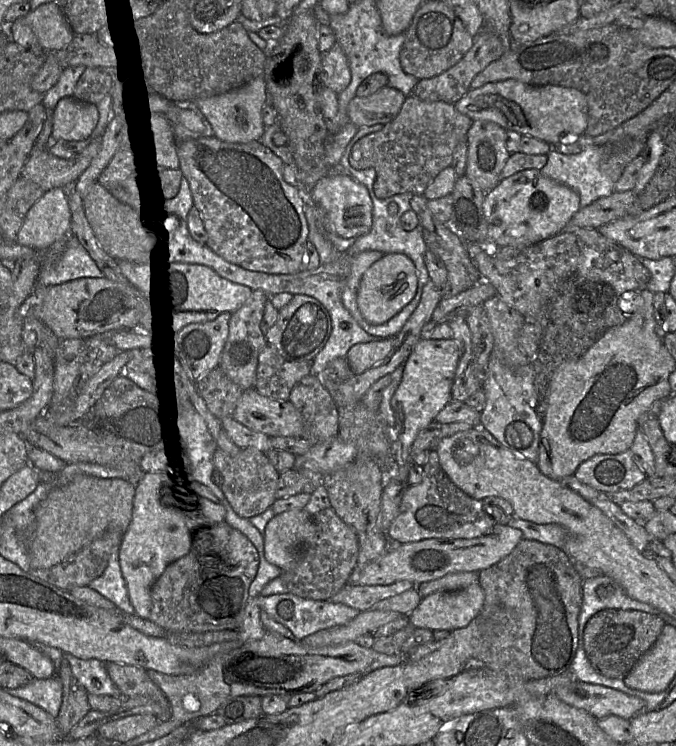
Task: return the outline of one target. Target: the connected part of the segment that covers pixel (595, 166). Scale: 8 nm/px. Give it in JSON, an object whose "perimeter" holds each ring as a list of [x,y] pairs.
{"perimeter":[[[600,147],[589,148],[575,155],[565,155],[551,150],[546,165],[540,173],[579,195],[580,207],[610,196],[614,182],[600,168]]]}

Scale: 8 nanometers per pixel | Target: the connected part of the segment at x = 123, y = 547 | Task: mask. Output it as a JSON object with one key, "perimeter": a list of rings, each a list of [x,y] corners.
{"perimeter":[[[157,473],[141,475],[135,485],[132,518],[119,547],[119,566],[134,614],[143,619],[149,617],[149,593],[152,585],[167,566],[187,554],[196,531],[211,520],[224,518],[224,513],[225,508],[218,497],[197,491],[188,484],[166,475]]]}

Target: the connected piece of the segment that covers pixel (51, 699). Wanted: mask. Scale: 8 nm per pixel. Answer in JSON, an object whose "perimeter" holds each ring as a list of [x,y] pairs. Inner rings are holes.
{"perimeter":[[[58,675],[48,679],[32,679],[28,684],[5,689],[13,696],[31,702],[56,719],[62,703],[62,682]]]}

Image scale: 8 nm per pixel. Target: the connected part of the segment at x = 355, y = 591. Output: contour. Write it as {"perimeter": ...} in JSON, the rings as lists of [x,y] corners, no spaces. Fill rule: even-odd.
{"perimeter":[[[407,580],[397,581],[389,585],[357,585],[347,583],[329,600],[341,603],[359,611],[374,608],[381,600],[395,596],[404,591],[416,588],[416,585]]]}

